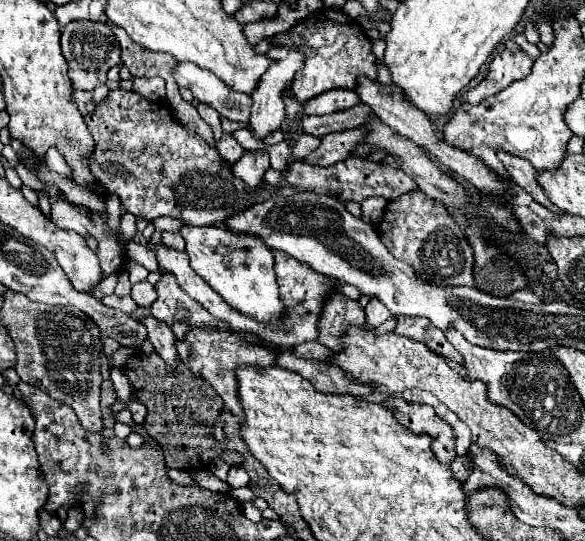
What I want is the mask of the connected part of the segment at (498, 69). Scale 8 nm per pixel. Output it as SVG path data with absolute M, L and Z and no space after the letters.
M519 51L519 53L497 53L489 65L487 77L475 89L465 91L461 97L461 103L475 105L475 103L503 91L513 81L527 77L531 71L531 65L533 65L533 61L523 51Z

